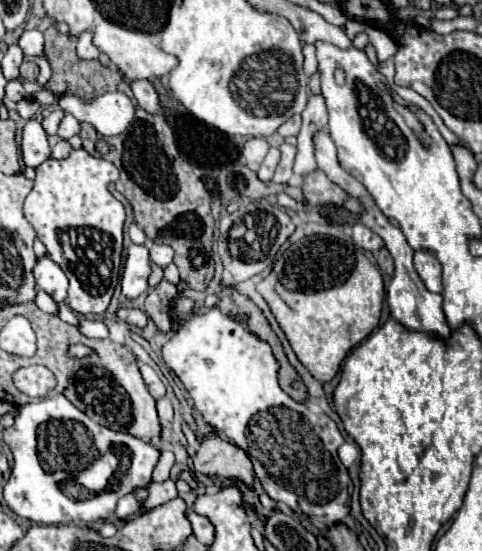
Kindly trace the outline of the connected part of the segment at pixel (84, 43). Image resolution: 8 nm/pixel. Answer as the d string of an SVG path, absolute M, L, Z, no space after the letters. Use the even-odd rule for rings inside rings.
M90 30L82 32L78 36L78 56L90 60L90 58L98 58L98 54L100 54L100 50L92 44L92 32Z

